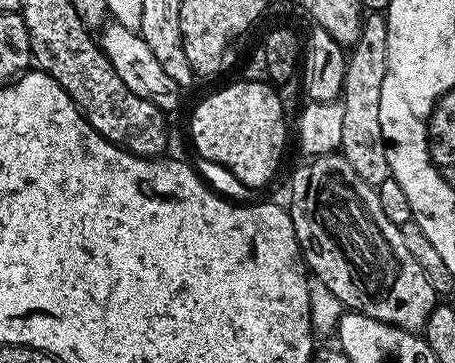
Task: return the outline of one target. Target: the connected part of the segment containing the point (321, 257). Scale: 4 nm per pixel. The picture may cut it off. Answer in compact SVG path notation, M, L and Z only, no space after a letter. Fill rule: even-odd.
M342 153L322 154L320 158L304 163L296 168L291 178L289 213L299 241L299 253L314 281L325 284L348 311L368 314L371 318L400 326L402 330L422 331L436 308L437 295L433 284L429 284L429 276L421 272L421 264L417 264L409 248L405 248L402 229L381 209L378 189L365 184Z

